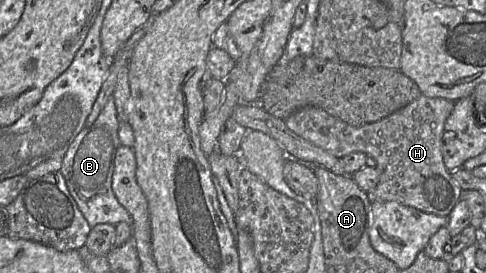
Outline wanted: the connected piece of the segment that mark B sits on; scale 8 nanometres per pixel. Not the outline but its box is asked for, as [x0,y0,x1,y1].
[60,97,133,229]

